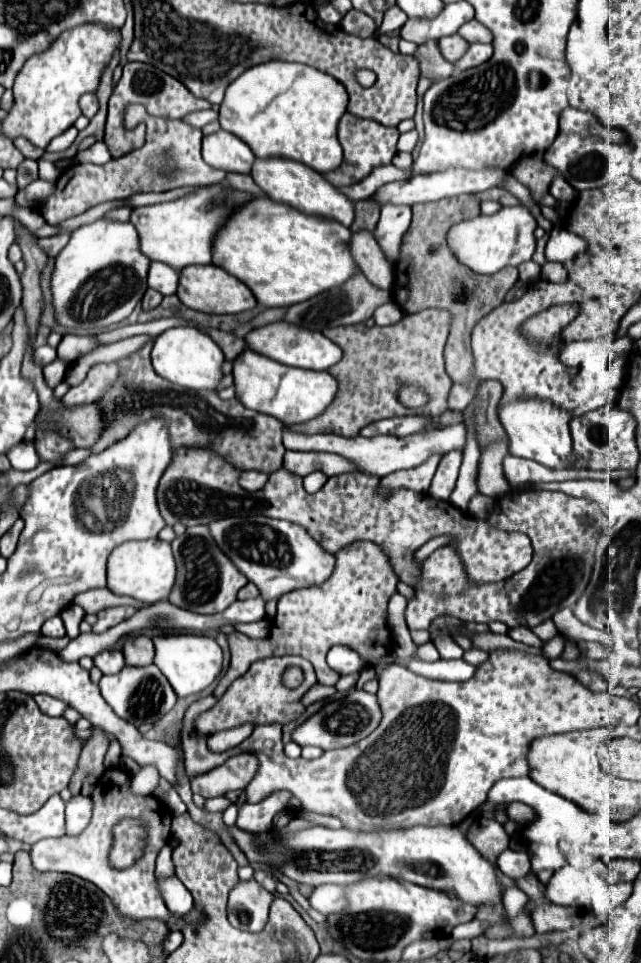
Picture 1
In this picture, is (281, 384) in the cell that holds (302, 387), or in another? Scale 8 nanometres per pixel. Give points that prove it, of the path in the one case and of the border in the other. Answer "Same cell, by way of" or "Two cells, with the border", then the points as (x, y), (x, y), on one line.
Same cell, by way of (291, 387)

